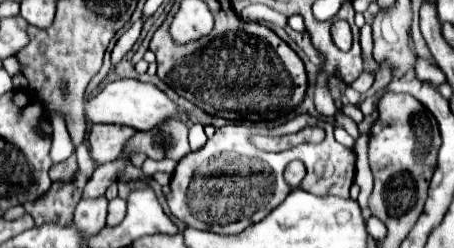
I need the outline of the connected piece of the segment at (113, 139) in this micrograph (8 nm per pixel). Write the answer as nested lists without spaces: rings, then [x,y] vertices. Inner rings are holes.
[[[93,125],[89,131],[89,149],[91,159],[97,165],[113,161],[119,153],[125,141],[133,135],[133,127],[121,127],[121,125]]]

